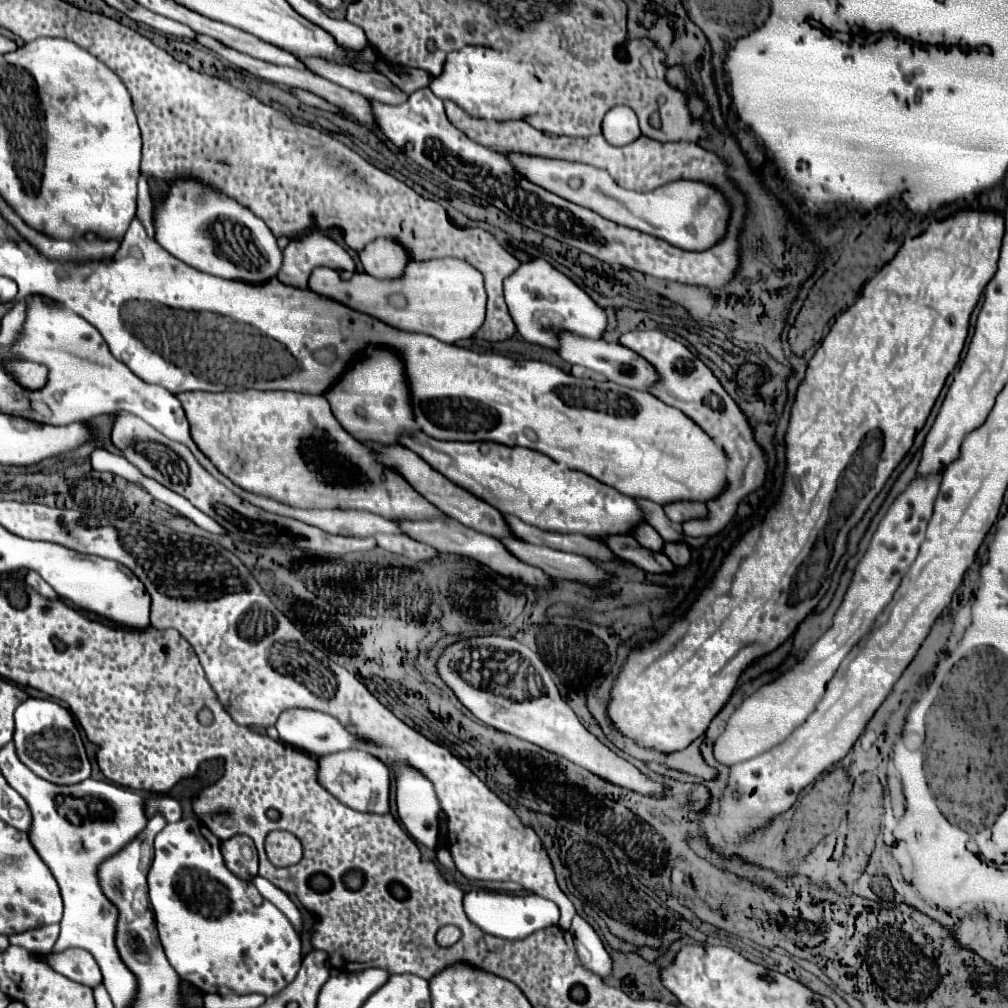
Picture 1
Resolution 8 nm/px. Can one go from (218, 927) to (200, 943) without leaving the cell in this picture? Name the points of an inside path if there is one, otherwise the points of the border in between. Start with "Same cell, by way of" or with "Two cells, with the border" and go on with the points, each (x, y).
Same cell, by way of (208, 934)

